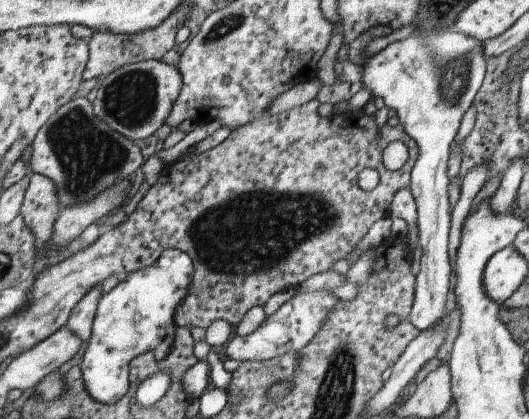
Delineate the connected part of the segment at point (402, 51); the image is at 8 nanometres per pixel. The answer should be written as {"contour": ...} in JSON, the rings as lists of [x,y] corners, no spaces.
{"contour":[[[452,28],[431,33],[413,33],[405,39],[393,41],[384,49],[371,56],[361,67],[361,83],[369,91],[371,99],[383,99],[385,107],[393,109],[404,133],[413,139],[417,147],[417,158],[409,173],[409,193],[416,206],[416,227],[418,244],[421,249],[420,269],[414,276],[413,302],[408,314],[408,321],[421,333],[423,329],[433,327],[445,317],[445,301],[449,291],[450,266],[447,255],[447,239],[450,228],[448,201],[447,161],[449,145],[455,139],[463,113],[472,105],[475,95],[485,74],[485,60],[481,41],[457,33]]]}

